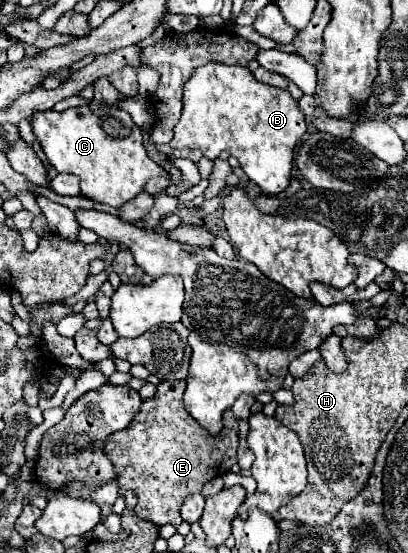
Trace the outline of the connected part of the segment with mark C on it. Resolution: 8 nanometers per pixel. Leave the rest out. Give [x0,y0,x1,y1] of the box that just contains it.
[31,106,167,208]

